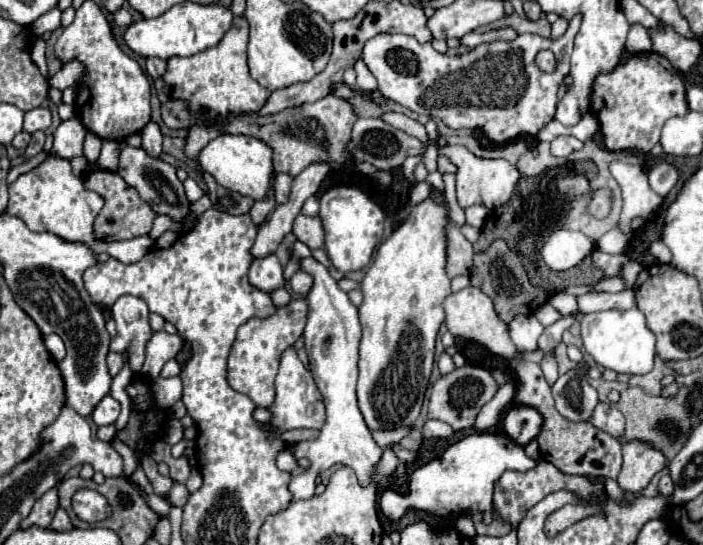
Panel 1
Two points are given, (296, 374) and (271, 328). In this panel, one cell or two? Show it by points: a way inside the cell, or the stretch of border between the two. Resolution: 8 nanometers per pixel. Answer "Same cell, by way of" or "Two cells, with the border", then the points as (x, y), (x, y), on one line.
Two cells, with the border (269, 409), (276, 398), (275, 380), (279, 371), (281, 354), (284, 354), (286, 349), (294, 346)

